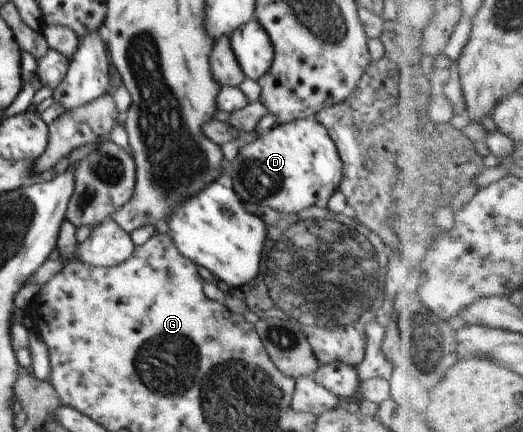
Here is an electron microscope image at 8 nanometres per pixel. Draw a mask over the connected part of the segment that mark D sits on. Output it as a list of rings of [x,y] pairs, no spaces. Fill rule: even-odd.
[[[315,118],[273,126],[258,139],[242,145],[230,162],[233,190],[243,202],[259,209],[297,214],[316,204],[327,204],[342,181],[342,160],[326,127]]]

